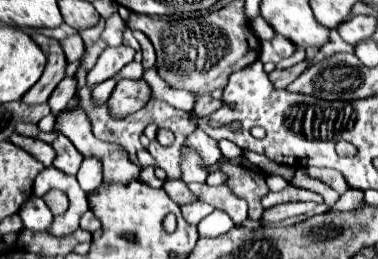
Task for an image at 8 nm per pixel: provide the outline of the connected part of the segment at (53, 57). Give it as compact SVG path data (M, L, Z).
M31 34L31 36L41 46L41 50L45 52L47 66L45 66L43 76L35 84L35 88L31 88L23 96L23 102L27 102L27 104L41 104L41 102L47 102L47 98L55 90L55 86L65 78L67 58L65 58L65 52L63 52L63 48L61 48L61 44L57 40L47 38L43 34Z

